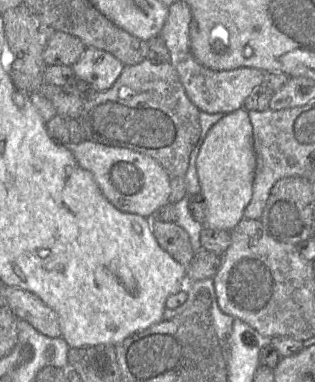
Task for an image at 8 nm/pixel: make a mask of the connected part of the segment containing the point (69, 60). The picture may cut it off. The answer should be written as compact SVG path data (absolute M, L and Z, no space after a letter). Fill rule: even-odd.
M55 31L43 52L43 59L47 66L72 66L83 55L86 48L79 38Z

